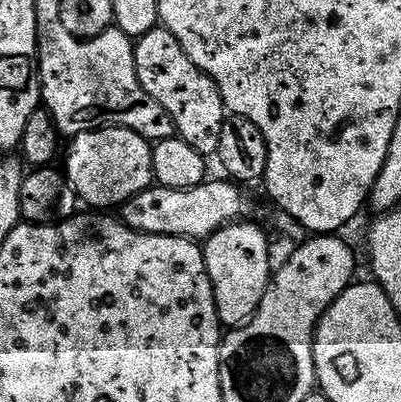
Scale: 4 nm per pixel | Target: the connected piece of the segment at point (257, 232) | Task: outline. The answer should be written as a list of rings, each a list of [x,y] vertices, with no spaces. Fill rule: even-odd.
[[[239,218],[233,224],[226,224],[223,228],[218,228],[211,236],[205,237],[201,245],[204,266],[214,295],[218,322],[222,326],[237,326],[246,323],[257,310],[261,296],[271,279],[272,269],[268,262],[268,242],[266,241],[268,232],[266,228],[262,229],[260,225],[253,224],[252,221],[253,219],[250,218]]]

